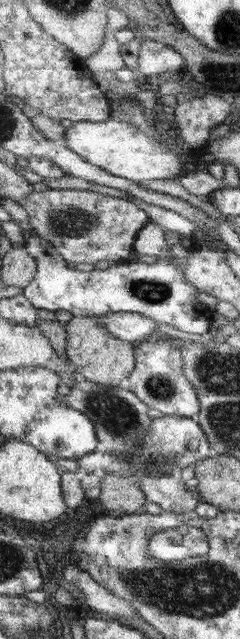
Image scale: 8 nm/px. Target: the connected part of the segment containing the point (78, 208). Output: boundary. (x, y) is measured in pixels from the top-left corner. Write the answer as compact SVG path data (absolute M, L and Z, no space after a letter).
M50 189L33 191L18 204L28 214L36 233L48 240L70 264L130 262L137 235L149 224L148 213L125 198L108 196L93 190Z

